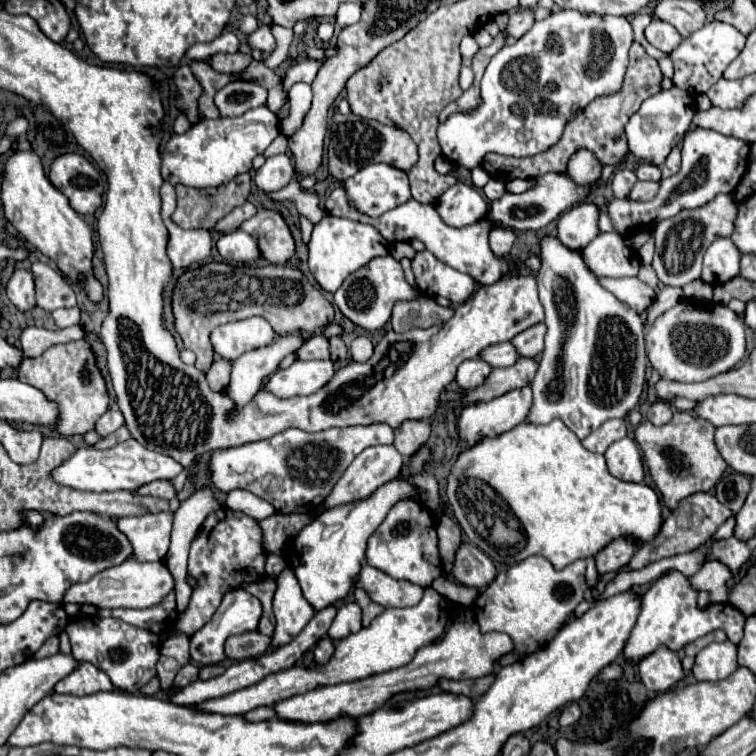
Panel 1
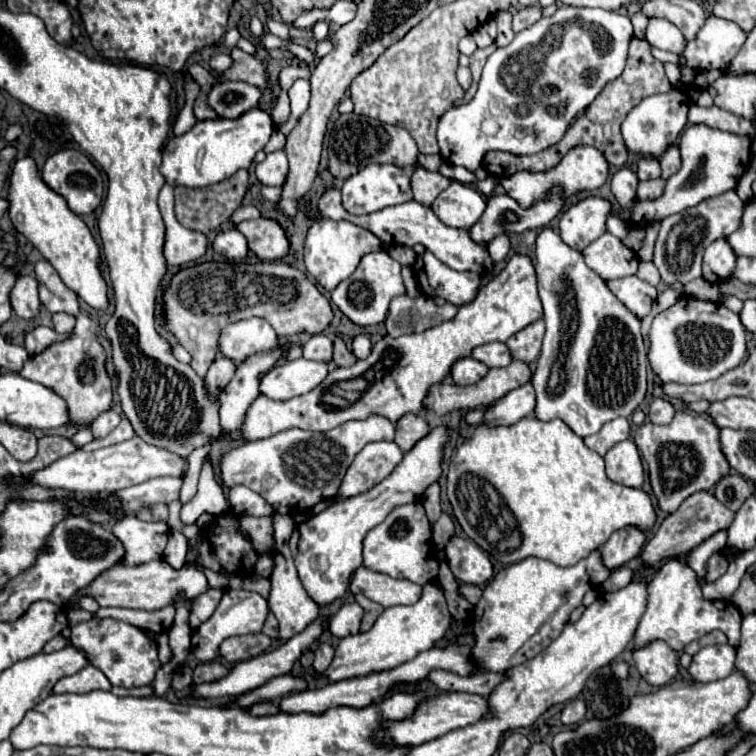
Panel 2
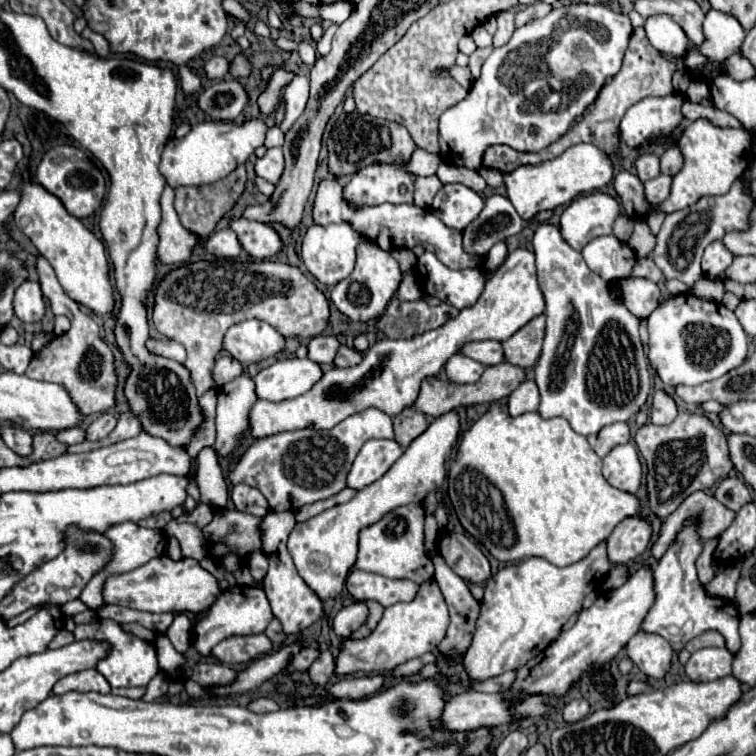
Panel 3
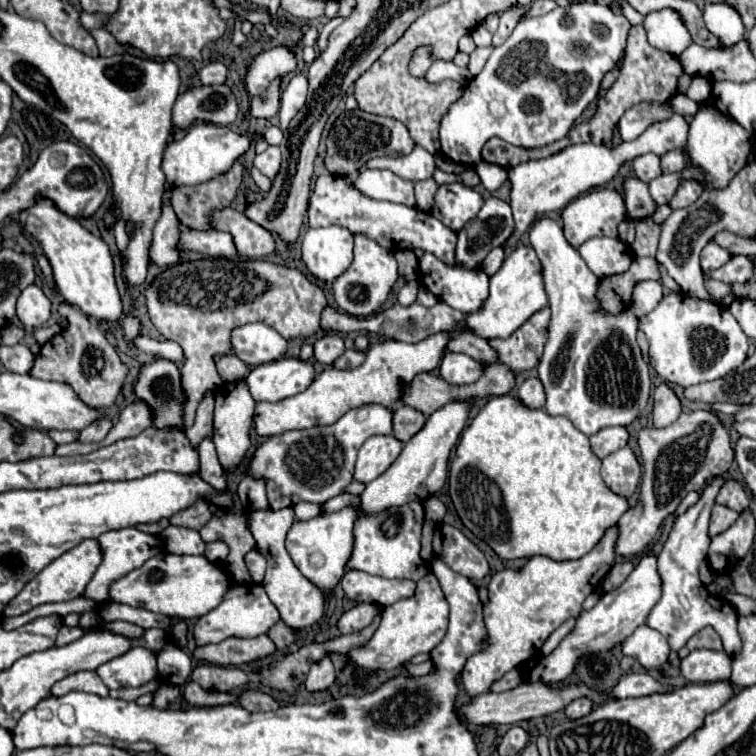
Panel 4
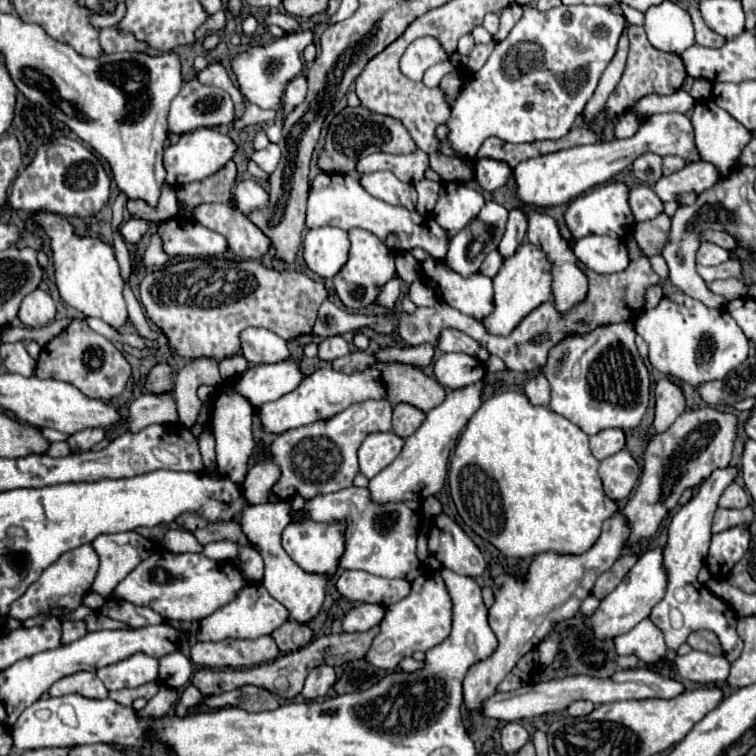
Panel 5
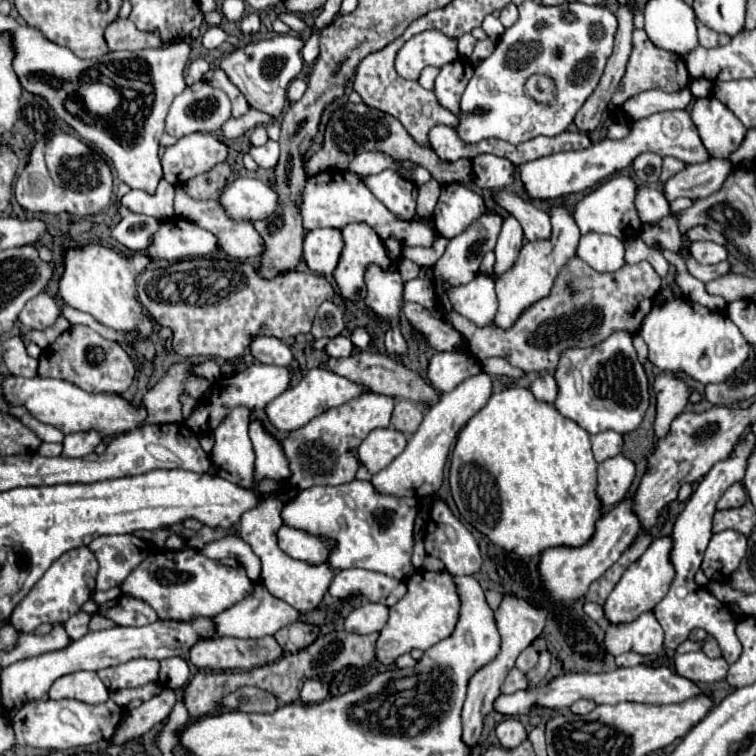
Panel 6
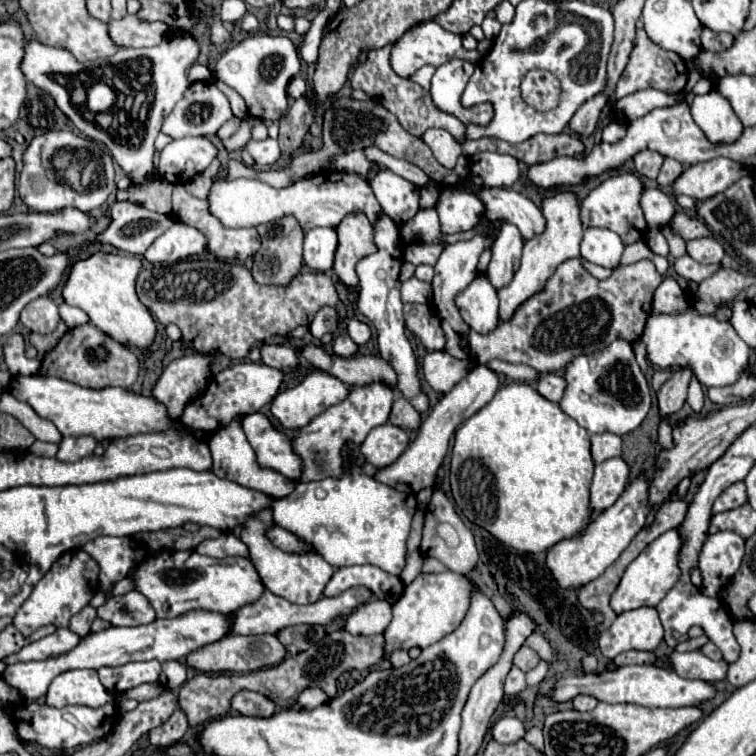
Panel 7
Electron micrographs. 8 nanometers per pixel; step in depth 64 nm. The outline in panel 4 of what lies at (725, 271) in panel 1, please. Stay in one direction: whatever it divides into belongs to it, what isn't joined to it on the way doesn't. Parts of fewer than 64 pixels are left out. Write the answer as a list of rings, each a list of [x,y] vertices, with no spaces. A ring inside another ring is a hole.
[[[708,242],[700,254],[700,266],[702,270],[714,270],[714,268],[724,266],[730,258],[732,258],[730,252],[716,246],[716,242]]]

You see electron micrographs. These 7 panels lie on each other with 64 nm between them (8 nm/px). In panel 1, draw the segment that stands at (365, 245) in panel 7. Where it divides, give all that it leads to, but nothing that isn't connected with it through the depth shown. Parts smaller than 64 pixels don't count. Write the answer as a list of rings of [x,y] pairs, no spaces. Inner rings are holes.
[[[388,254],[388,256],[372,258],[360,270],[356,270],[348,280],[344,280],[342,286],[334,292],[334,304],[356,326],[366,328],[366,330],[378,330],[378,328],[382,328],[388,322],[388,318],[392,314],[394,302],[398,302],[398,300],[412,300],[416,296],[418,296],[418,290],[412,288],[404,280],[404,272],[402,272],[400,262],[396,262]]]

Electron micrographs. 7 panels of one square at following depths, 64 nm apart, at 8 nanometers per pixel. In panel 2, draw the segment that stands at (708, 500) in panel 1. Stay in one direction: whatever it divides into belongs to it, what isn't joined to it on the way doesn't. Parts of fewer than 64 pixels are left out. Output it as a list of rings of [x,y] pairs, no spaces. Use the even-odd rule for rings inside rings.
[[[696,492],[688,496],[676,512],[672,512],[658,528],[656,536],[646,542],[642,550],[642,558],[646,564],[658,564],[664,558],[686,554],[700,546],[706,538],[710,538],[718,530],[726,530],[734,520],[734,512],[728,510],[724,504],[720,504],[710,492]]]

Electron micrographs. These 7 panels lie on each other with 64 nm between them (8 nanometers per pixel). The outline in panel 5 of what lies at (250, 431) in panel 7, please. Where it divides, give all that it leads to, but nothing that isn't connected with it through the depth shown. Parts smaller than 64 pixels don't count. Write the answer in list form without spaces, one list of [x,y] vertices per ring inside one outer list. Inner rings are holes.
[[[258,442],[258,456],[256,462],[252,466],[252,470],[248,472],[248,478],[242,486],[242,494],[248,498],[250,504],[260,504],[268,498],[272,486],[278,482],[280,478],[280,466],[272,460],[268,444]]]

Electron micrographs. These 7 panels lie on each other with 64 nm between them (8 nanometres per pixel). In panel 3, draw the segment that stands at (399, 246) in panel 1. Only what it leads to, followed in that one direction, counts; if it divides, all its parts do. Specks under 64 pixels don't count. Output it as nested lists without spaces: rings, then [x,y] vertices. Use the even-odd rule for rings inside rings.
[[[396,248],[396,250],[392,250],[392,256],[400,264],[402,272],[414,272],[414,268],[416,268],[416,254],[412,250]]]

